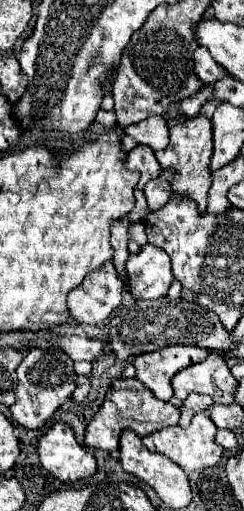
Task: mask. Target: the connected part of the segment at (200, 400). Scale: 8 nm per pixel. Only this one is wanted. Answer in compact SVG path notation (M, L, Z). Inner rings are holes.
M190 394L190 396L184 400L182 408L180 408L180 414L182 414L182 416L180 416L180 426L186 428L186 426L190 424L190 420L192 420L194 414L198 414L198 412L206 412L212 404L214 404L214 402L212 402L210 396Z

